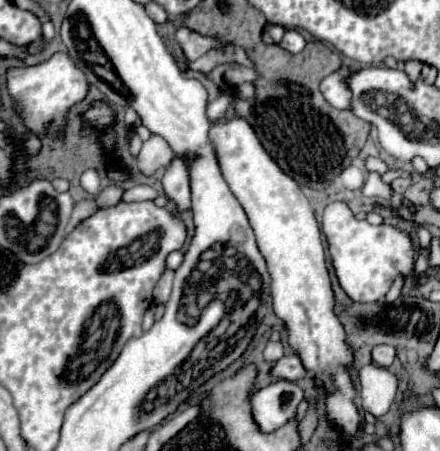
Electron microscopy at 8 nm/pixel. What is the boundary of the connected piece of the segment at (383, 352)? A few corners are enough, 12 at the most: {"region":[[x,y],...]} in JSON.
{"region":[[381,344],[373,348],[373,360],[383,368],[391,366],[397,350]]}

